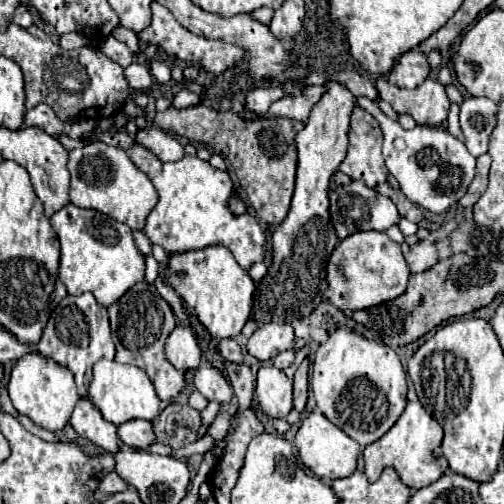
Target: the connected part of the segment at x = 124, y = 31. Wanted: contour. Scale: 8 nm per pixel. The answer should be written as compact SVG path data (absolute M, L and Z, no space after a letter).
M117 26L113 32L111 32L113 38L117 38L119 42L127 44L131 52L139 52L139 44L137 44L137 34L129 28L123 28L123 26Z

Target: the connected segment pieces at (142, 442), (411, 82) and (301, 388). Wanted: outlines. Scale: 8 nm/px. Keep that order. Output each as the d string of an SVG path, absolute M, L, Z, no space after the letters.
M129 420L117 428L119 440L131 448L147 448L155 442L151 422L147 420Z
M411 50L397 60L393 72L389 74L389 82L399 84L401 88L417 88L419 84L423 84L423 80L429 78L429 72L431 68L427 62L427 54Z
M303 360L299 370L295 372L295 382L293 382L293 404L295 404L295 410L299 412L303 412L307 402L307 388L309 388L307 370L309 370L309 360Z

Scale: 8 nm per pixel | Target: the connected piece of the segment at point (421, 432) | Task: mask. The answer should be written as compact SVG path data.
M407 402L407 408L403 410L395 426L377 442L365 446L363 460L365 460L367 480L375 482L381 476L383 468L395 468L401 482L411 490L419 490L433 484L448 468L447 461L438 461L433 456L433 450L441 444L441 440L443 440L443 428L437 424L437 420L429 416L419 402Z

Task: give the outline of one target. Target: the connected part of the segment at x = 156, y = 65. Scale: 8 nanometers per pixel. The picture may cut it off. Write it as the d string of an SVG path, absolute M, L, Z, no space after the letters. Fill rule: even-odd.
M151 62L149 70L155 76L155 80L161 82L161 84L167 82L167 80L171 80L171 68L167 64L163 64L163 62Z

